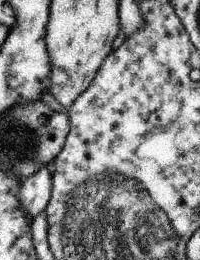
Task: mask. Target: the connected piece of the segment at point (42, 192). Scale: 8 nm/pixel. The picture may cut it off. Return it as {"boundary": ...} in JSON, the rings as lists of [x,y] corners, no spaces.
{"boundary":[[[45,166],[37,168],[20,183],[20,190],[16,196],[22,212],[30,217],[30,221],[47,205],[51,188],[51,170]]]}

